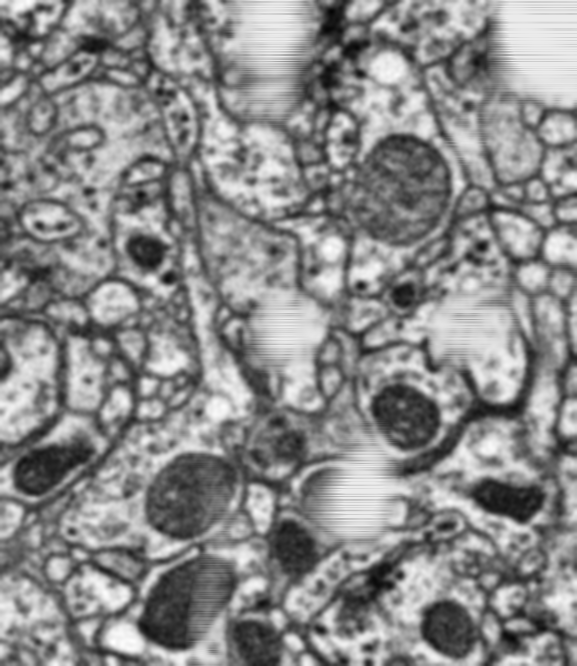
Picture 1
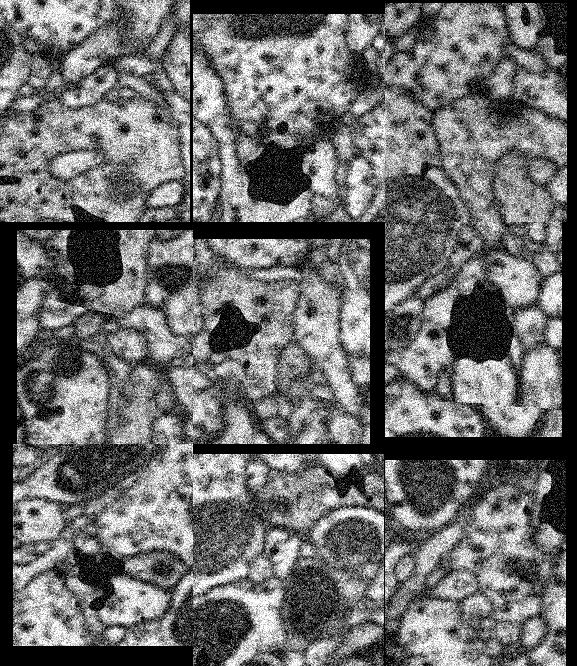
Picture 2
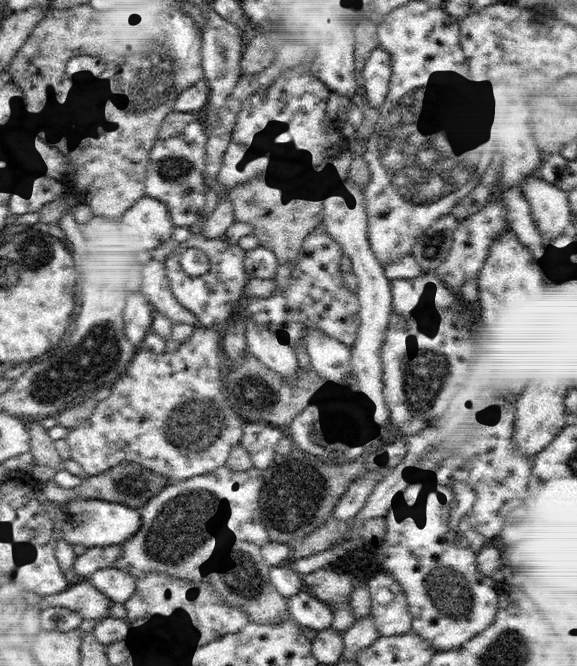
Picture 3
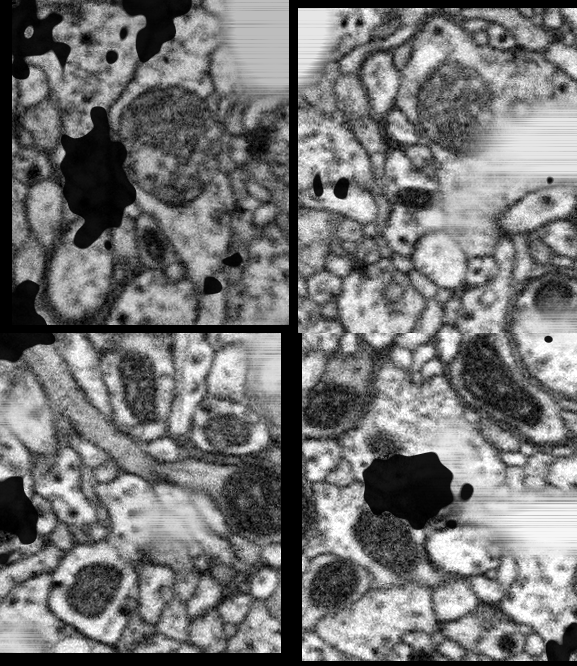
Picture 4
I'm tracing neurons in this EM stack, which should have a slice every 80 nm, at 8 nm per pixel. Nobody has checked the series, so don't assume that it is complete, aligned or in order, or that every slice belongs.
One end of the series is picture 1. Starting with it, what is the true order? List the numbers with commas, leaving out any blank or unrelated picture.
1, 2, 3, 4

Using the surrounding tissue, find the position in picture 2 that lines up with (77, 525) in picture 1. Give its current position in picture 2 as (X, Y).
(113, 527)

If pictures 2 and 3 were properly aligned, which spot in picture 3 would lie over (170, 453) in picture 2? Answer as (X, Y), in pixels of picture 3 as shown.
(140, 371)

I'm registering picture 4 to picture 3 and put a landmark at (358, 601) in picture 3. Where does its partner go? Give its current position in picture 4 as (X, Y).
(188, 598)

